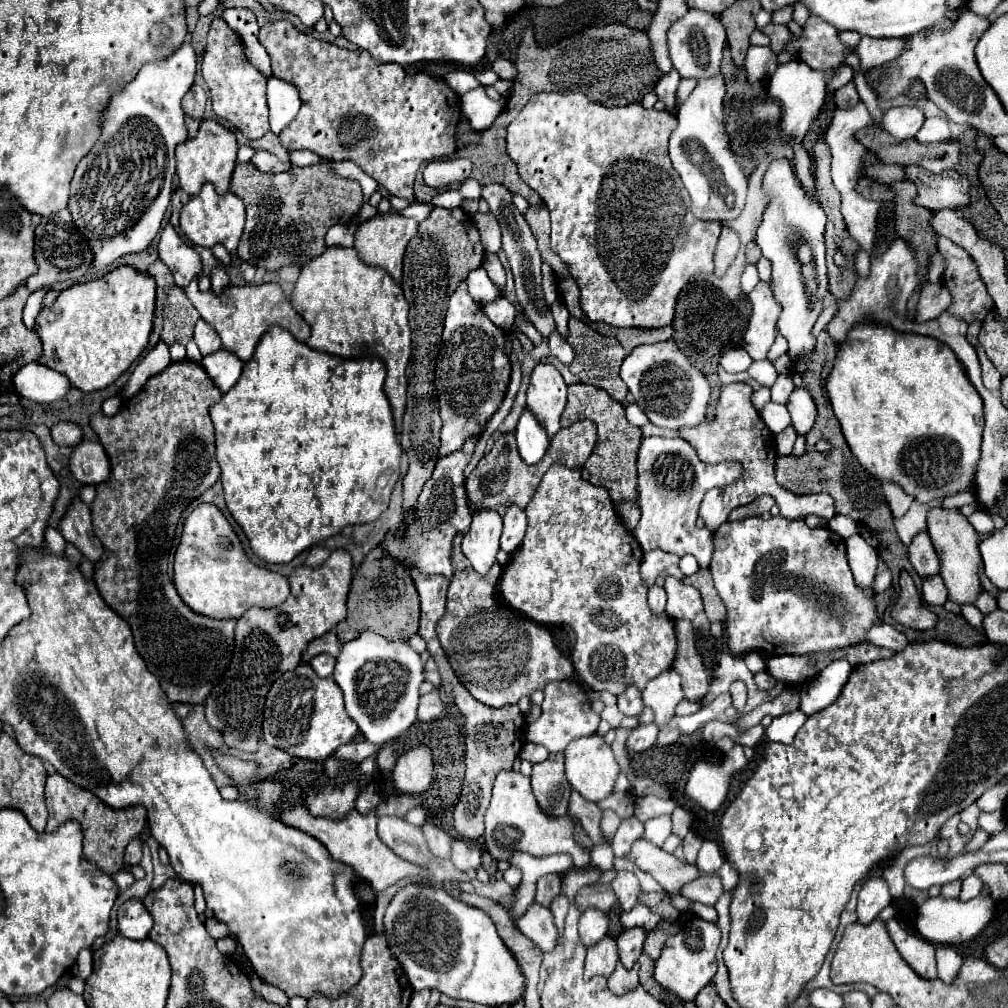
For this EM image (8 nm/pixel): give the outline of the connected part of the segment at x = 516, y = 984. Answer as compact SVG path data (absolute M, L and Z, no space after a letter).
M404 885L386 911L384 929L392 955L400 961L416 991L438 989L448 997L488 1007L522 1001L526 977L512 951L498 937L492 919L484 911L450 897L446 891L430 885Z

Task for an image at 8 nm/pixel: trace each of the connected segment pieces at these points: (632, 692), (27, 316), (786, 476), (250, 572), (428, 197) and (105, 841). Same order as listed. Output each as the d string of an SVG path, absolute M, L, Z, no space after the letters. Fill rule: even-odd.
M628 687L620 697L618 697L618 709L628 715L628 717L640 717L644 711L642 695L636 687Z
M38 289L38 291L31 293L26 301L22 319L29 329L34 327L36 317L38 317L38 313L42 309L42 297L44 297L44 293L46 293L46 289Z
M822 331L818 335L818 349L822 349L822 355L824 357L818 357L816 361L812 363L806 363L806 365L792 365L792 379L794 379L794 385L796 387L802 387L806 389L814 403L816 403L816 409L818 409L818 417L816 417L816 423L814 427L810 429L810 433L806 435L806 453L802 457L778 457L776 459L776 479L778 479L778 485L786 491L792 491L796 495L806 495L806 493L828 493L832 499L834 499L834 507L836 507L836 513L838 515L848 515L852 519L856 519L858 523L862 523L864 527L876 531L880 535L880 547L878 547L878 555L884 559L884 563L890 567L892 571L892 585L895 589L898 589L898 582L902 571L908 571L913 578L913 581L920 592L922 588L922 579L910 565L908 561L908 551L906 551L906 545L900 541L900 537L896 535L896 529L894 529L894 519L892 519L892 513L888 509L888 503L884 499L884 493L882 493L882 485L880 481L872 479L866 469L856 461L856 457L852 457L846 441L844 441L844 435L842 435L842 429L840 429L840 423L838 419L834 417L834 411L830 407L830 401L828 401L828 393L824 391L824 383L826 383L826 377L834 365L834 357L836 357L836 351L838 351L838 345L832 341L832 337ZM818 439L828 439L832 443L832 451L830 455L820 455L814 445Z
M208 503L198 505L184 523L180 545L178 545L176 557L174 557L174 587L180 593L180 599L184 599L184 603L194 613L200 613L200 615L206 615L212 619L240 619L242 613L248 611L250 607L272 609L272 607L284 603L290 593L290 585L288 585L286 577L248 561L248 557L242 549L242 543L240 543L238 535L234 533L234 529L230 527L230 523L226 521L226 517L220 513L218 507L208 505Z
M423 163L416 175L416 185L414 185L414 197L416 199L420 199L420 202L430 202L436 195L446 191L447 188L444 189L431 189L424 184L422 181L422 172L426 167L427 163Z
M54 773L46 781L46 805L48 805L48 825L46 831L54 831L66 821L78 821L84 833L84 857L94 863L100 871L114 875L124 867L124 849L136 839L146 827L146 809L144 807L128 807L128 809L110 809L96 795L78 785L70 783L62 775Z

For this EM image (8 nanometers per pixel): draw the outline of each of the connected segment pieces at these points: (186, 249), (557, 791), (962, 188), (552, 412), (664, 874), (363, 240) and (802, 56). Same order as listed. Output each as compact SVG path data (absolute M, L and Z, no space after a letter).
M172 225L164 227L158 251L160 251L160 259L164 261L164 265L168 265L180 289L184 289L192 279L200 277L202 271L200 255L194 251L194 247L182 241L182 237L174 231Z
M550 753L546 761L536 763L530 781L534 797L548 817L564 817L568 813L570 783L564 775L564 753Z
M906 165L906 179L918 187L916 205L922 205L930 211L934 209L958 209L970 203L970 183L966 177L956 171L944 171L934 175L928 169Z
M550 363L536 365L528 389L528 409L532 409L532 413L536 413L536 421L544 425L544 431L548 433L548 443L552 443L552 437L562 429L560 415L564 407L566 383L560 371Z
M642 839L632 845L630 857L642 871L650 873L670 895L680 895L686 883L700 877L700 869L696 865L682 863L674 855Z
M394 211L376 215L376 217L360 223L360 227L356 231L356 239L354 239L354 249L358 251L362 263L386 269L390 273L390 277L396 283L400 283L402 281L402 255L404 255L408 241L416 235L416 229L418 229L416 219L406 219Z
M810 17L804 25L802 25L802 35L796 37L792 35L792 39L786 43L785 51L790 53L794 59L804 61L810 69L814 71L836 71L844 65L844 53L852 53L852 49L848 49L840 37L838 37L838 29L834 25L828 25L826 21L820 21L820 17Z

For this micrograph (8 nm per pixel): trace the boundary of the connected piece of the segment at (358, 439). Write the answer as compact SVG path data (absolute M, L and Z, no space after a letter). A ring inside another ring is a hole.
M274 325L264 333L260 339L252 359L244 365L244 371L240 375L240 381L218 401L210 407L210 419L214 425L214 437L216 437L216 457L218 465L222 469L220 481L224 487L224 499L230 515L234 521L242 527L242 531L248 537L248 543L258 559L264 559L268 563L290 563L298 553L304 549L310 549L312 545L326 541L328 537L340 533L346 525L356 525L356 523L372 523L380 517L382 511L388 507L388 499L392 493L392 487L400 479L400 455L402 447L398 443L398 435L394 429L394 419L392 419L392 409L384 393L384 379L386 379L386 367L380 363L376 357L362 357L362 359L340 359L316 349L310 349L306 343L300 343L288 333L286 329ZM382 473L388 473L388 485L378 491L376 483Z

